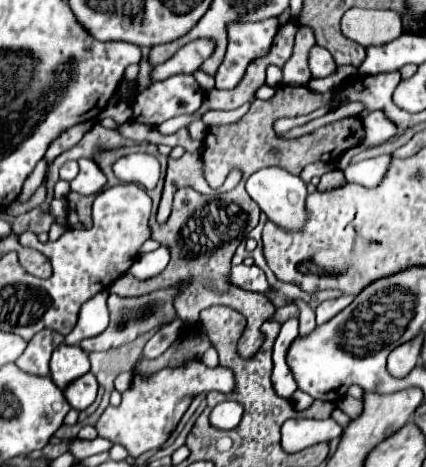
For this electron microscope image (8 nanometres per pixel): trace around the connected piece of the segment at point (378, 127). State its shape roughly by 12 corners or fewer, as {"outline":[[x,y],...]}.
{"outline":[[382,110],[364,118],[366,142],[382,144],[398,132],[398,126]]}

